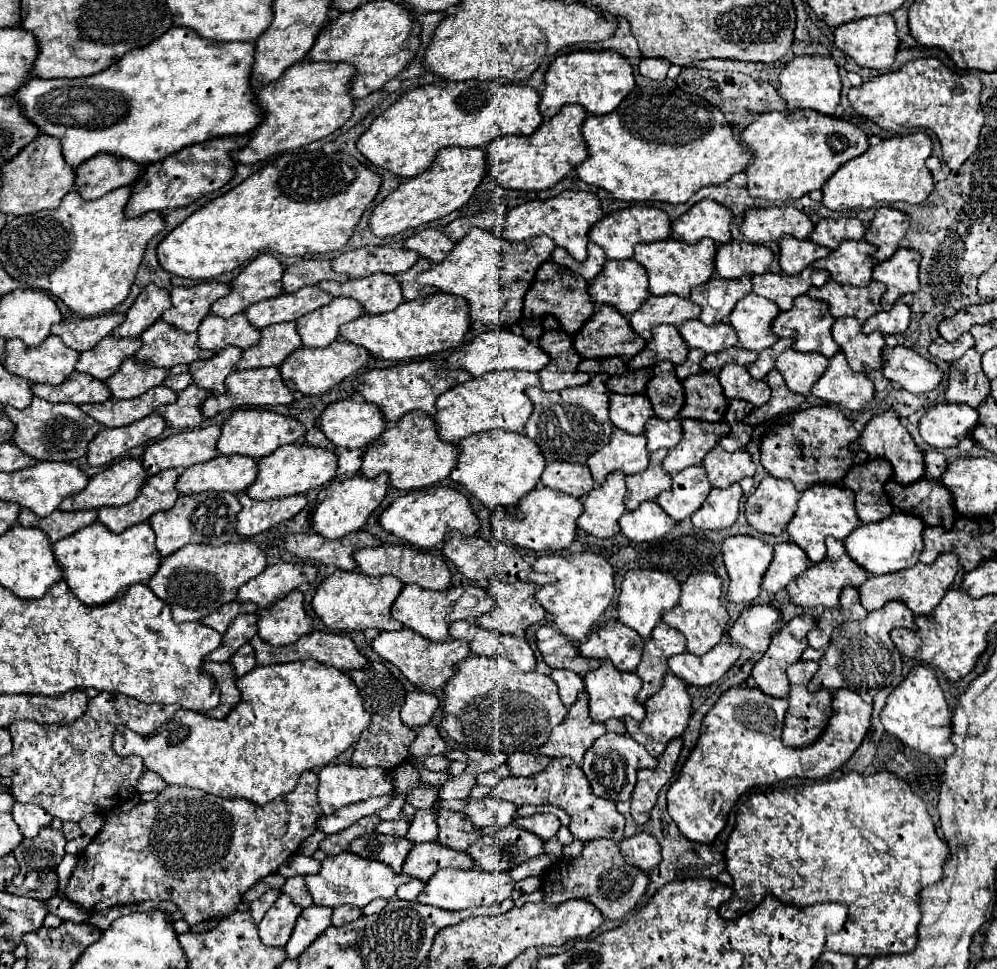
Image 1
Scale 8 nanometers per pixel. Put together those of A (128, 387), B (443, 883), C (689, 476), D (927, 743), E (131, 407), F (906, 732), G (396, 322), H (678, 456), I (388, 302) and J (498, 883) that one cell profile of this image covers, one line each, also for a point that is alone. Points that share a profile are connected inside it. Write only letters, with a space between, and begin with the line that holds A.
A
B J
C
D F
E
G
H
I

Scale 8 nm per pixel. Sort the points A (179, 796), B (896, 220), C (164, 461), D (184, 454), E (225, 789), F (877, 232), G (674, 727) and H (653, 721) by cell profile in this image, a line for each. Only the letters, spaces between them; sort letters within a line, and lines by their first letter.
A
B F
C D
E
G H

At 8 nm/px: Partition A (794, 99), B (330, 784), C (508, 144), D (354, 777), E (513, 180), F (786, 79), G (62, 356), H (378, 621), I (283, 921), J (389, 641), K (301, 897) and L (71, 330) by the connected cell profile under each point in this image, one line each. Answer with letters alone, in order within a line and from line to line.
A F
B D
C E
G
H
I
J
K
L

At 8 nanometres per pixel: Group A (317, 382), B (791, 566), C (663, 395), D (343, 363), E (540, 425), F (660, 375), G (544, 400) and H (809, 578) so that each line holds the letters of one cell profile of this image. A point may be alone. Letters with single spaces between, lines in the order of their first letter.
A D
B
C F
E G
H

